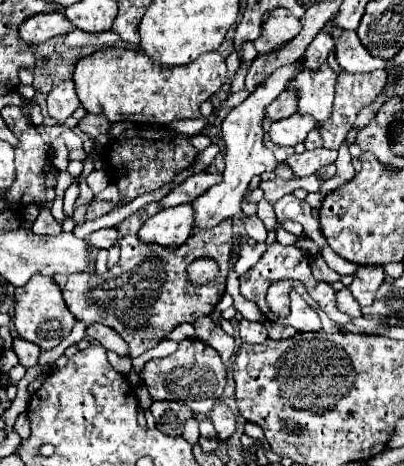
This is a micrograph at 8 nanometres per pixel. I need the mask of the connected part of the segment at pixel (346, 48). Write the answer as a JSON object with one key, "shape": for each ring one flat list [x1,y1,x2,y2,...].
{"shape":[[345,30,343,36,337,40,335,54,337,54,339,64,351,74,383,70,387,66,387,60,373,58,373,54,369,54,369,50,365,50,365,46,361,46,357,32,353,32,353,30]]}

